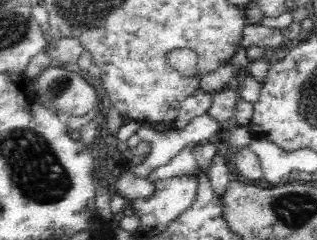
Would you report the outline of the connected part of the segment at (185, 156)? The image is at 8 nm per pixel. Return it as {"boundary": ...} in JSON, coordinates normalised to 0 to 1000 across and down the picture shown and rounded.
{"boundary":[[[603,592],[574,613],[552,654],[527,667],[514,688],[489,696],[470,717],[467,742],[476,754],[524,750],[543,738],[565,738],[621,713],[625,679],[615,654],[615,617],[628,592]]]}

